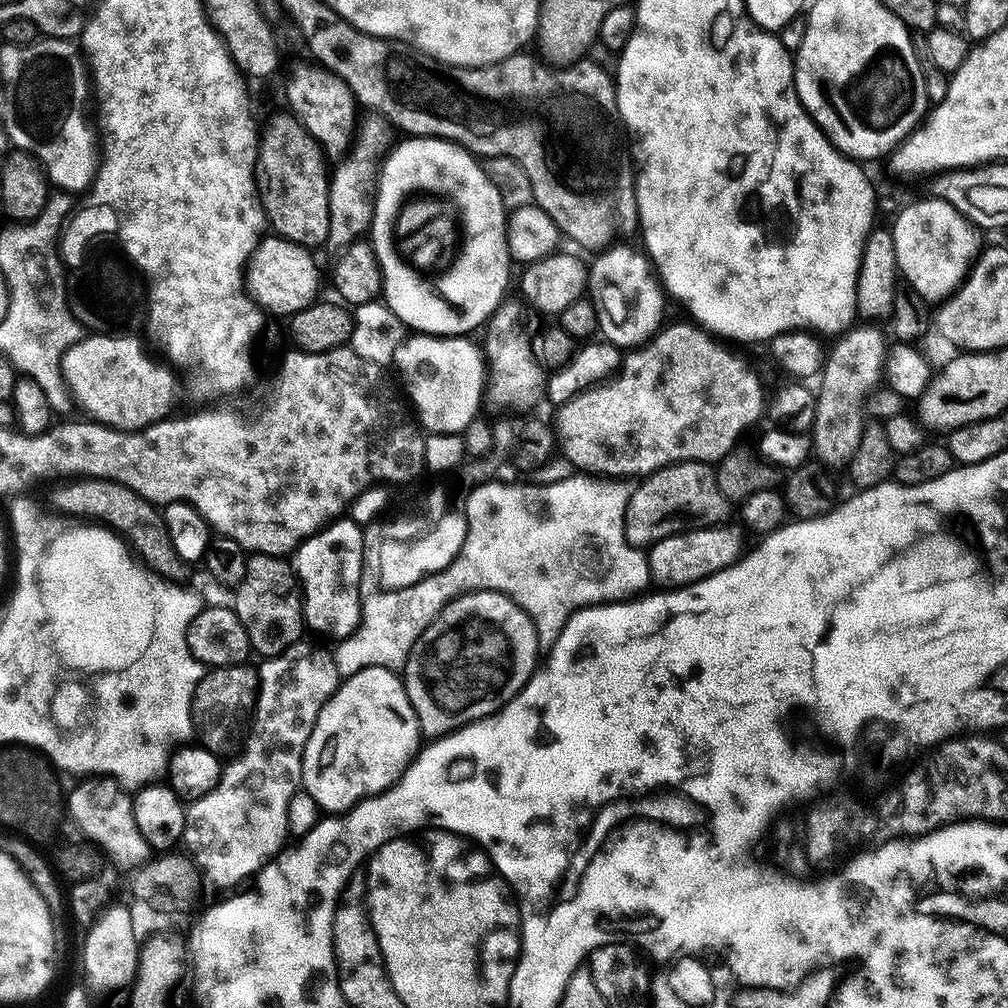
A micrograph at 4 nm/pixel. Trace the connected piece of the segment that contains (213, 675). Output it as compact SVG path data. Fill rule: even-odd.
M242 663L205 671L192 695L191 720L195 735L198 738L200 735L199 743L202 747L221 758L237 751L254 715L260 677L255 667L248 667L247 663Z

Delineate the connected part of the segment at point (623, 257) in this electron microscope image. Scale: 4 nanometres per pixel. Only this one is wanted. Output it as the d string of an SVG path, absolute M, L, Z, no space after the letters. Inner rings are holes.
M628 246L605 249L597 255L600 257L596 261L591 261L587 295L596 307L599 335L621 350L635 350L648 343L665 323L666 293L647 255L643 251L635 252L632 248L624 247Z

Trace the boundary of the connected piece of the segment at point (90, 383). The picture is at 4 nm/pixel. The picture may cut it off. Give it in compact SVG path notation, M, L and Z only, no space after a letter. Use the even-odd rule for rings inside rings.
M88 334L77 344L71 344L60 358L60 372L64 375L67 391L72 392L80 408L95 423L105 424L108 428L117 428L119 432L138 432L149 428L151 424L165 419L176 400L176 380L173 369L167 363L155 364L144 353L142 345L132 334Z

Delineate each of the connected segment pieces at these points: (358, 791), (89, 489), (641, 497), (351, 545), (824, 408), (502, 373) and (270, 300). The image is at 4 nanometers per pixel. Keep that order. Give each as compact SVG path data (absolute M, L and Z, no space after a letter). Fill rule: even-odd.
M364 668L341 683L335 694L322 706L314 722L314 730L304 747L300 775L303 791L308 792L325 813L347 813L359 800L379 796L396 783L408 765L416 759L421 747L420 723L404 689L403 679L391 668Z
M76 478L64 482L53 494L52 500L60 512L69 512L72 516L89 516L89 521L99 522L103 527L119 534L130 545L133 553L147 567L159 576L173 582L184 582L190 572L189 565L178 558L178 550L174 550L174 542L170 542L170 534L166 530L161 509L146 498L134 494L126 486L109 480L90 480Z
M683 460L681 464L668 464L649 476L643 477L633 487L632 497L624 515L624 533L635 548L644 550L657 544L662 538L672 536L676 532L685 531L689 526L720 526L728 516L730 502L718 490L718 482L713 465L699 464L696 460Z
M341 518L320 529L296 548L293 572L301 582L305 625L341 640L359 628L362 606L362 568L366 550L365 529L351 518Z
M853 327L843 333L835 341L836 344L827 353L819 373L820 388L816 398L816 417L810 429L812 452L828 468L847 469L854 458L854 450L858 450L858 442L862 438L862 430L866 423L864 417L864 399L868 391L882 380L884 369L884 353L886 343L877 327Z
M505 299L483 329L486 400L496 408L532 408L542 400L546 392L546 369L537 360L534 347L538 327L532 321L533 309L529 308L520 300Z
M265 235L254 250L246 274L246 282L253 299L265 313L291 318L298 310L317 303L320 292L320 268L316 265L313 249L303 248L284 236Z

